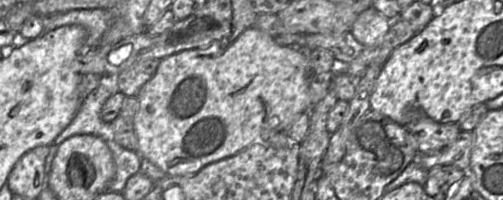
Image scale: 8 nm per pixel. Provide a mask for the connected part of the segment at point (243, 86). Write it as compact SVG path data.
M255 26L244 30L236 40L228 45L222 45L221 42L214 41L203 48L183 50L165 57L160 60L153 77L141 87L136 96L139 102L139 108L134 117L134 131L138 140L137 153L158 166L168 176L183 176L193 175L204 166L233 156L253 143L266 141L273 134L285 131L302 113L309 113L311 110L308 73L309 61L301 47L278 45L270 35Z

